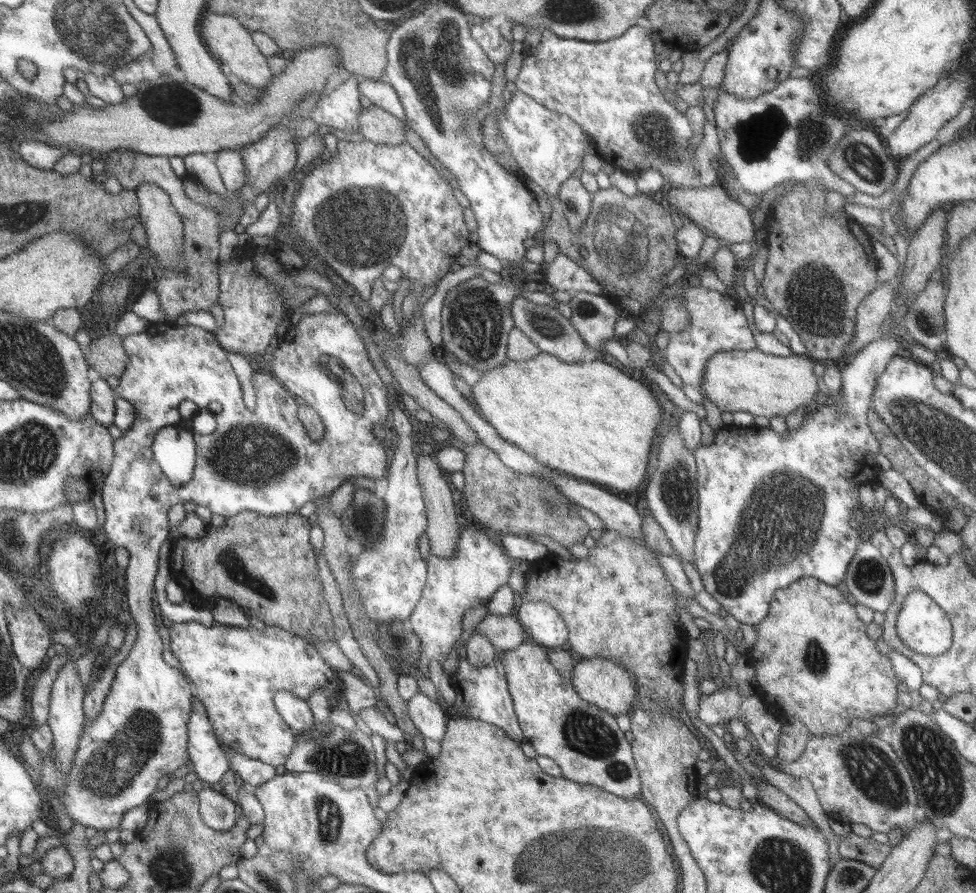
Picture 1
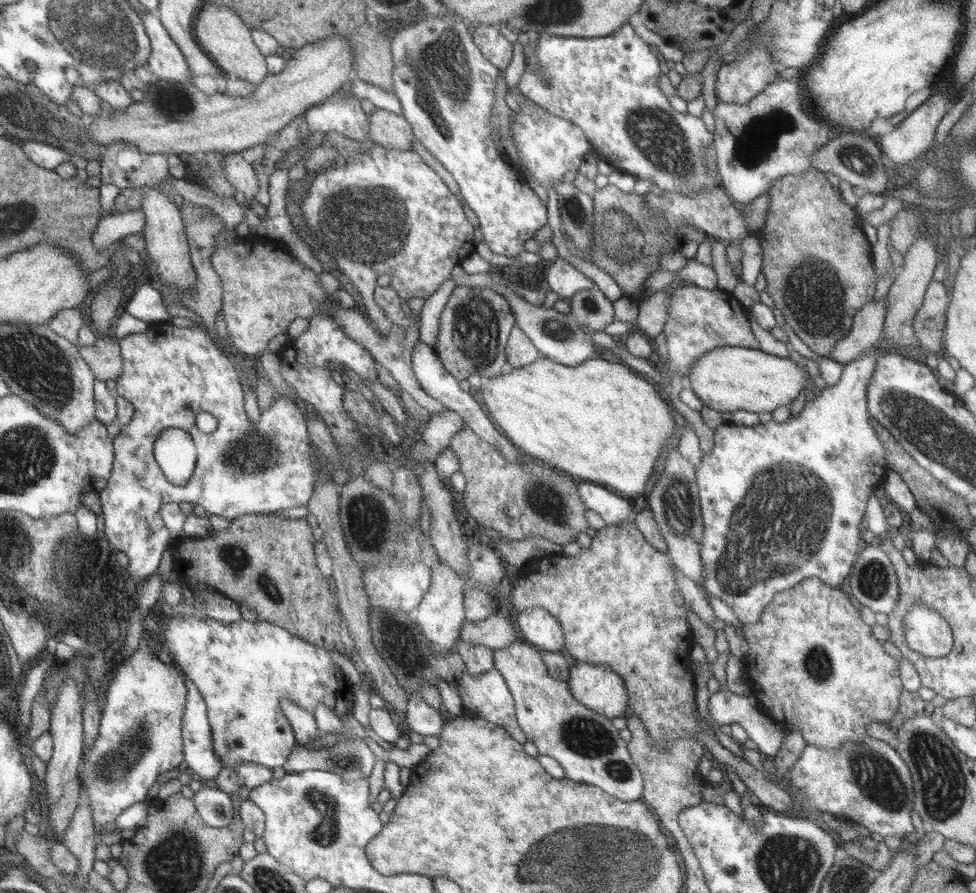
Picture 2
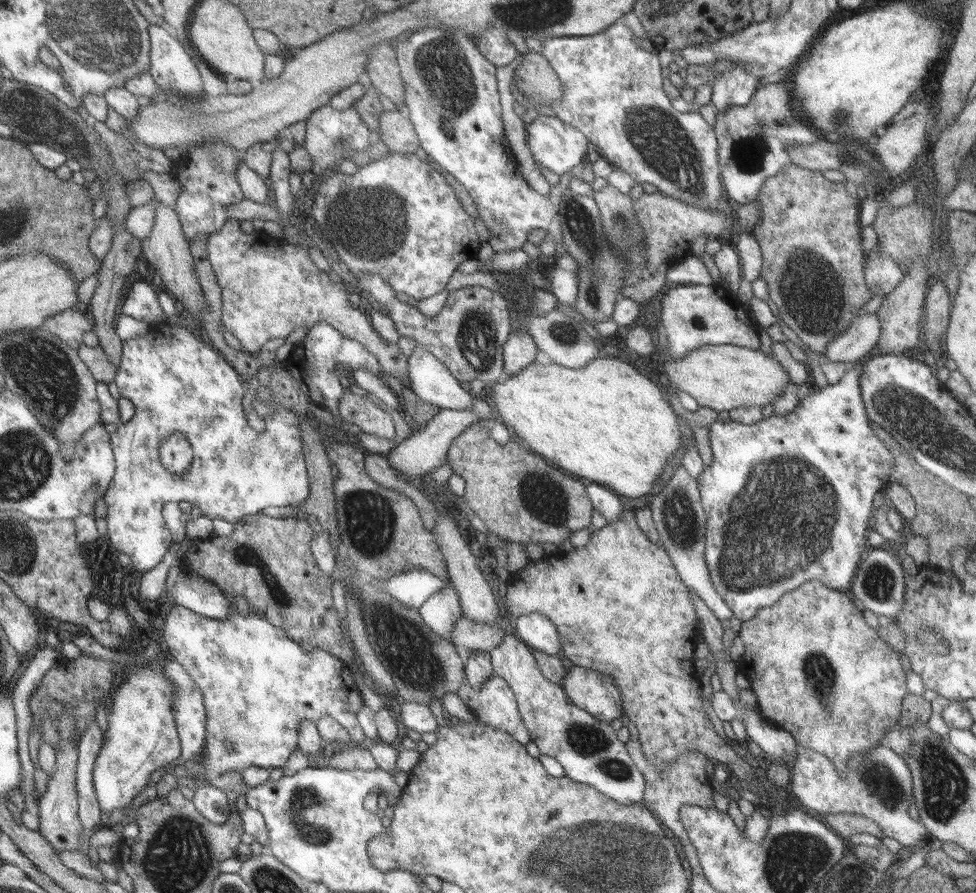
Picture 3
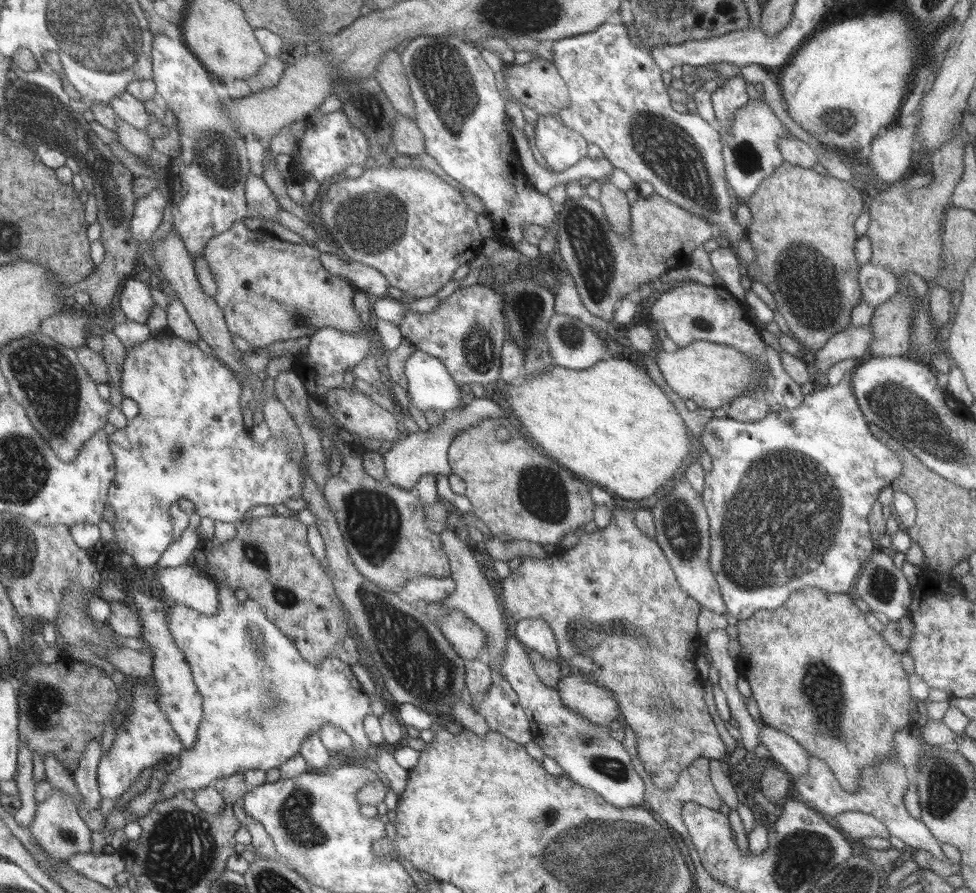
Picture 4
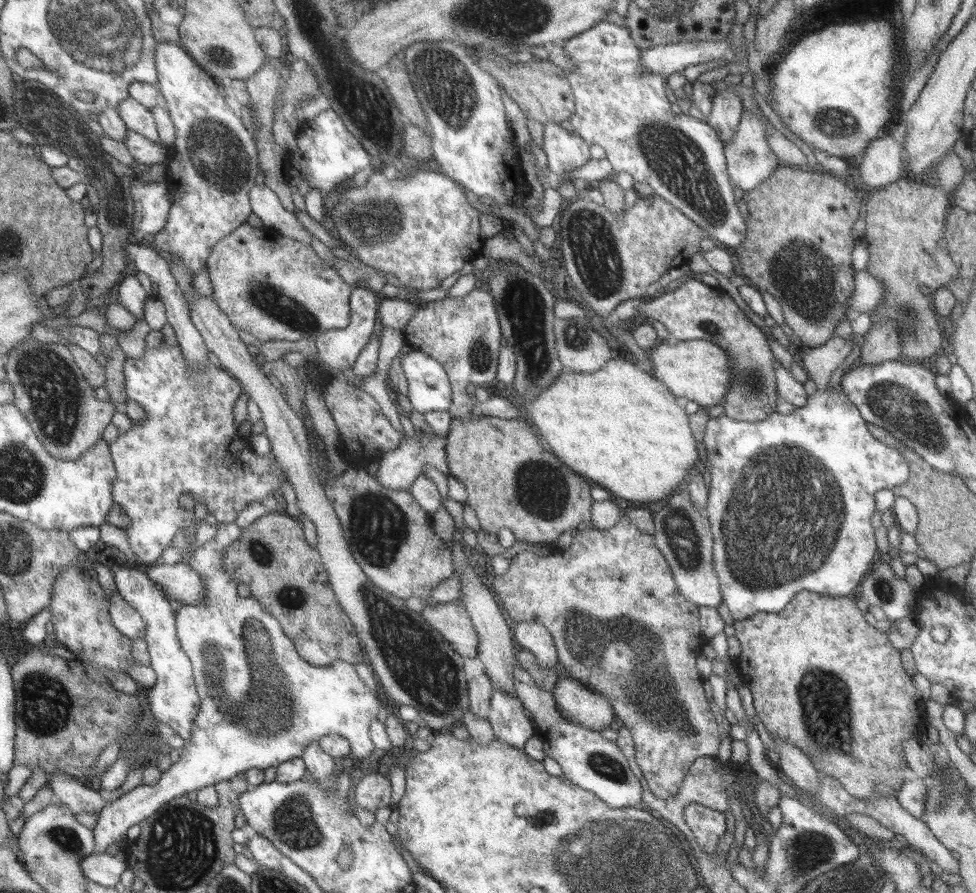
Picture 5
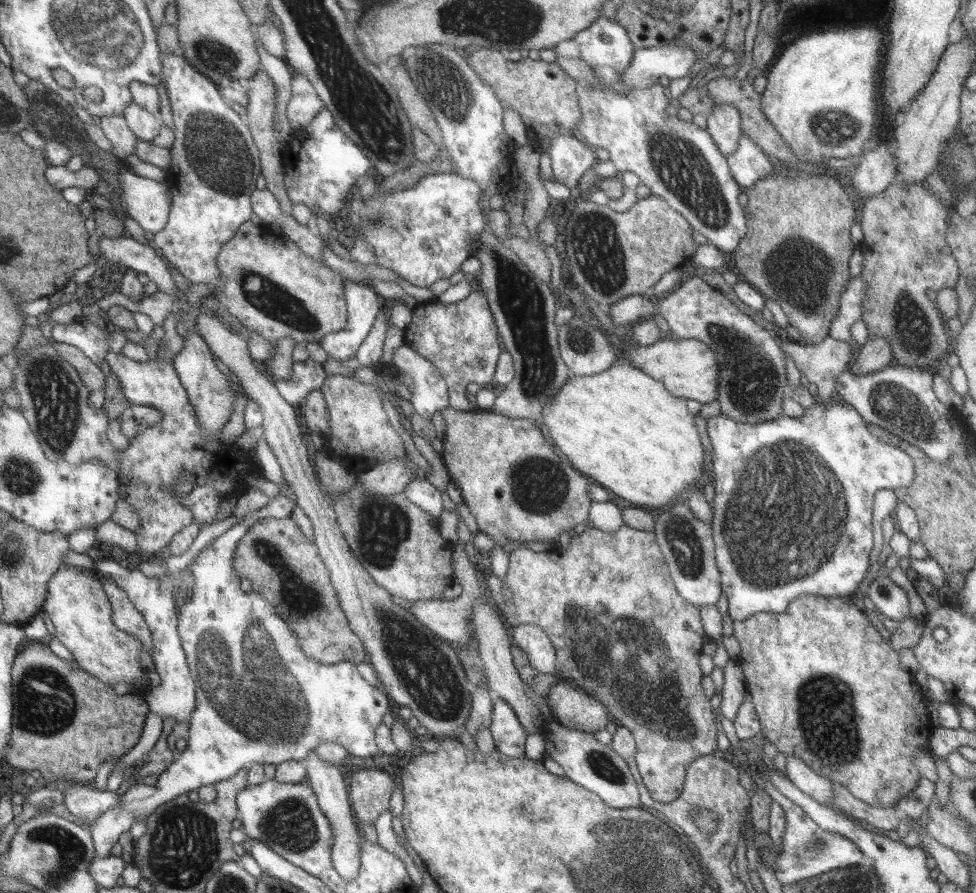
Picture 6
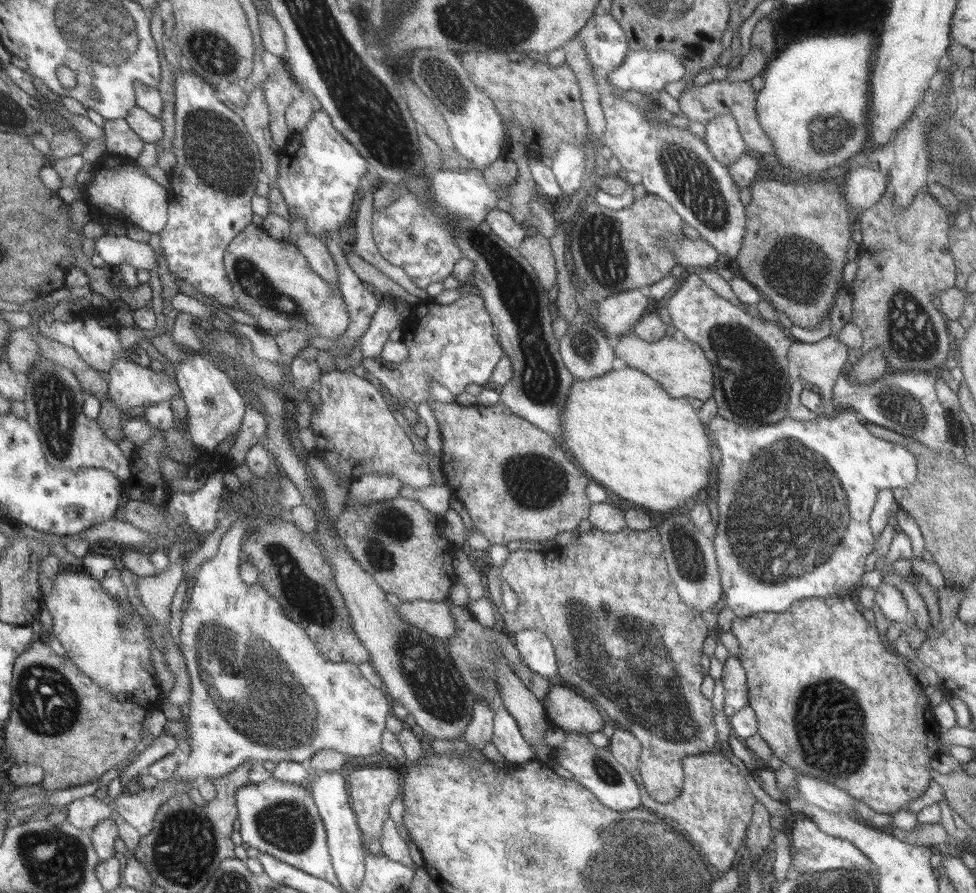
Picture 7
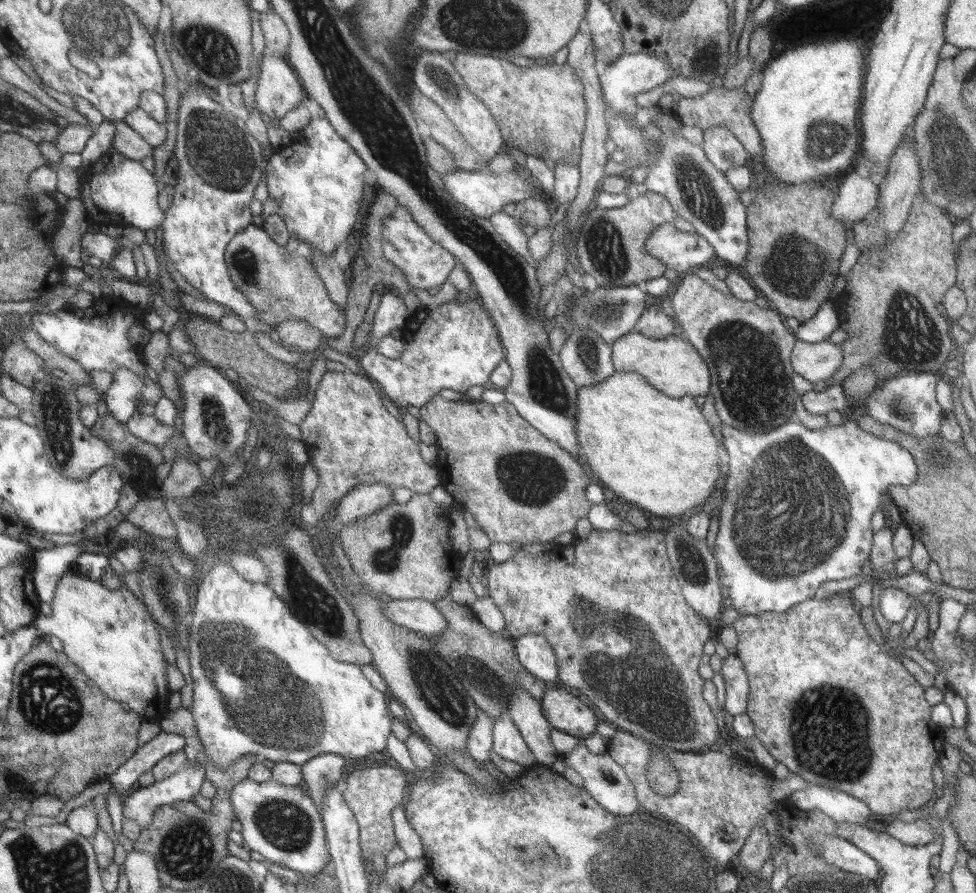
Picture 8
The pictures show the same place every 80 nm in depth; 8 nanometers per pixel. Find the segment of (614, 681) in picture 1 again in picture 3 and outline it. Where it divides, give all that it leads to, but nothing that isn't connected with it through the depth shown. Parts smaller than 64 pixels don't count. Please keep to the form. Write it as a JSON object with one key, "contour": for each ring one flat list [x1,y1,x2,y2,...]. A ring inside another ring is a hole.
{"contour":[[572,664,567,674,564,675,562,687,572,704,590,712,598,720,610,723,613,720,624,718,622,692,613,683,612,677,607,674]]}

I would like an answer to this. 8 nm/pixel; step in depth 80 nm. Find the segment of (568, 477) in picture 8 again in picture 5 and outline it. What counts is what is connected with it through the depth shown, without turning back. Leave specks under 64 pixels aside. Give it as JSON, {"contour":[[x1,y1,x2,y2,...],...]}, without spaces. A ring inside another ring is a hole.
{"contour":[[466,415,463,417,452,417,446,442,446,460,449,466,449,474,464,483,468,493,466,504,476,512,482,531,496,535,500,528,508,528,508,530,513,532,516,540,529,543,555,542,562,532,575,532,580,528,580,522,591,521,591,508,594,498,590,498,590,484,584,480,584,477,580,478,579,473,574,469,565,465,563,460,560,460,560,457,542,448,542,442,536,438,534,427,528,421,501,419,493,416,471,417]]}

